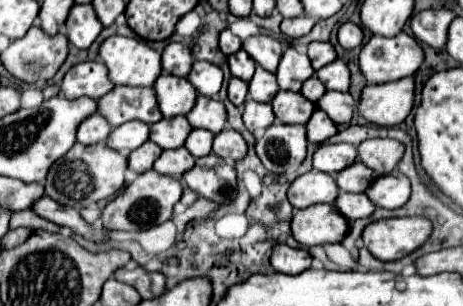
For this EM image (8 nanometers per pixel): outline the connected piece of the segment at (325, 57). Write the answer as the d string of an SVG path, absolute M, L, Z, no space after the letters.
M314 41L314 43L308 45L308 57L312 61L314 71L318 71L320 67L338 59L338 55L334 51L334 45L332 43L322 43L322 41Z

